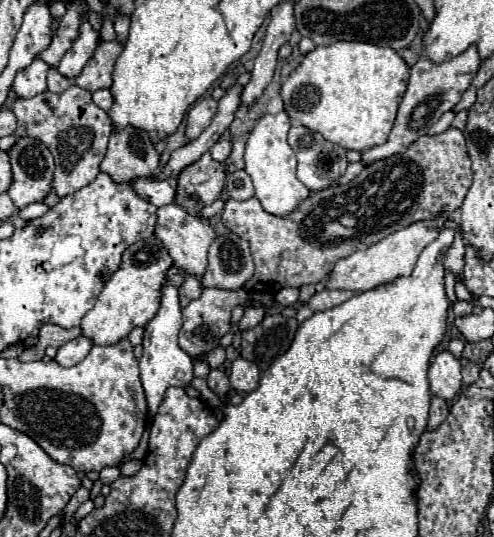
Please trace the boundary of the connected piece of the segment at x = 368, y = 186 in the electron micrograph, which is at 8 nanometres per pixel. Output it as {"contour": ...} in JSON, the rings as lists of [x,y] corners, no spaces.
{"contour":[[[447,128],[443,134],[421,136],[403,154],[365,166],[361,174],[345,186],[335,184],[313,192],[285,218],[265,212],[257,198],[245,202],[229,198],[221,212],[221,220],[231,232],[251,244],[255,274],[245,288],[249,292],[265,290],[275,294],[285,286],[297,288],[297,284],[325,280],[339,258],[365,250],[413,222],[429,220],[439,214],[449,216],[453,210],[461,208],[471,178],[473,172],[465,136],[457,128]]]}

